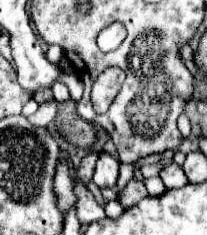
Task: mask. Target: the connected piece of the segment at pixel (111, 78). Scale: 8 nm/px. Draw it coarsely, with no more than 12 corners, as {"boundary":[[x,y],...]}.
{"boundary":[[104,69],[93,83],[91,100],[96,113],[106,113],[120,91],[124,71]]}

